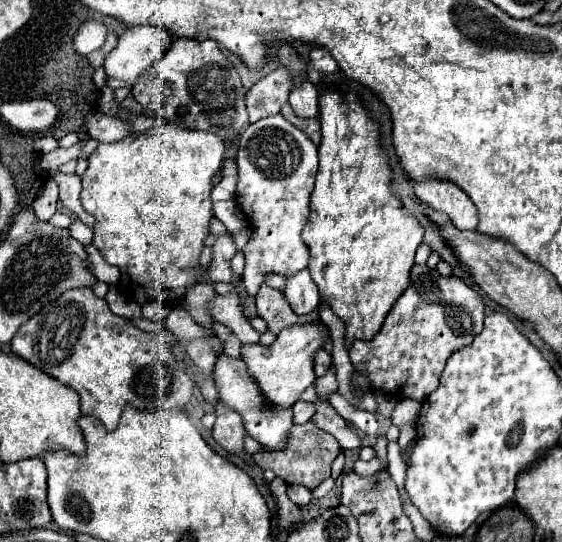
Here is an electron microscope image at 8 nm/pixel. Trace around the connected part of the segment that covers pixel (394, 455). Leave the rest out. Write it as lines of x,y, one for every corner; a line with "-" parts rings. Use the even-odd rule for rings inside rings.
389,442
389,446
387,446
387,454
389,454
389,474
391,474
391,478
395,480
399,492
403,494
403,492
405,492
407,464
405,464
405,460
401,458
399,444
397,444
397,442

